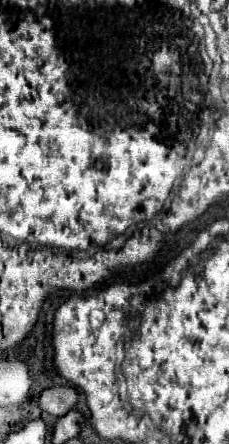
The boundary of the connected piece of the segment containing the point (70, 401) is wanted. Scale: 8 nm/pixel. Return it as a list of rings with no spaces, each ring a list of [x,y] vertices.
[[[52,386],[46,388],[40,398],[38,398],[38,406],[48,412],[50,416],[62,416],[68,410],[72,410],[78,402],[78,394],[72,386]]]

